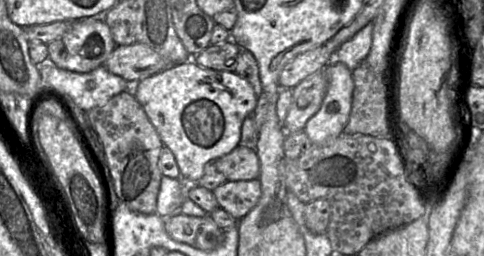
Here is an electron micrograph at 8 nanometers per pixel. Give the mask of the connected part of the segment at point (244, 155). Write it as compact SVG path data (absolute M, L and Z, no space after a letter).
M239 145L215 160L214 164L227 181L252 180L260 175L260 161L255 148Z

